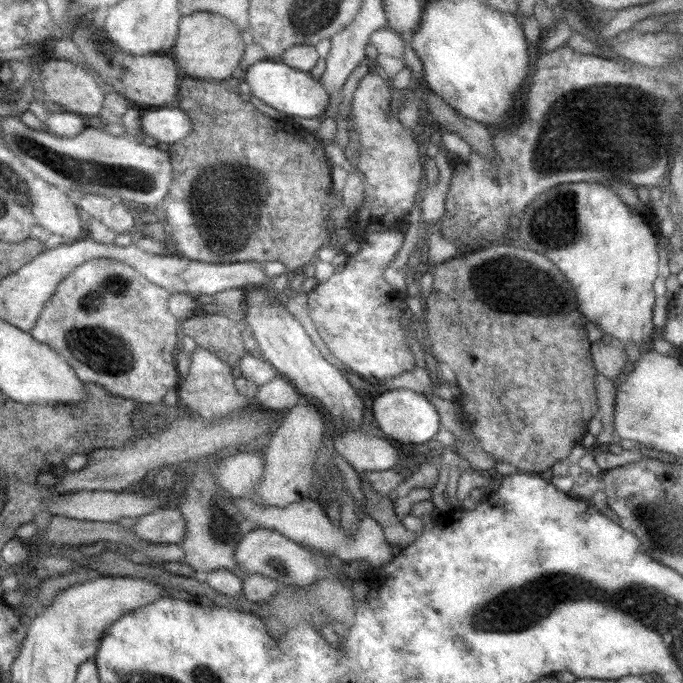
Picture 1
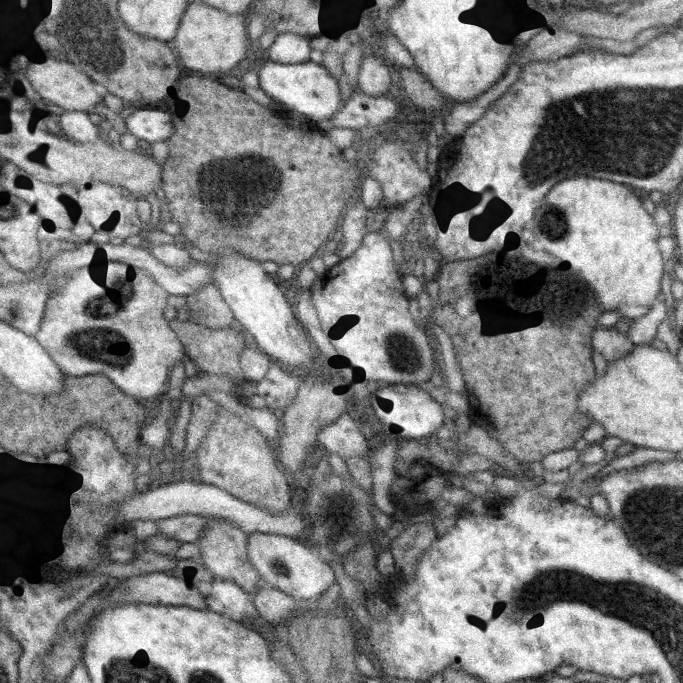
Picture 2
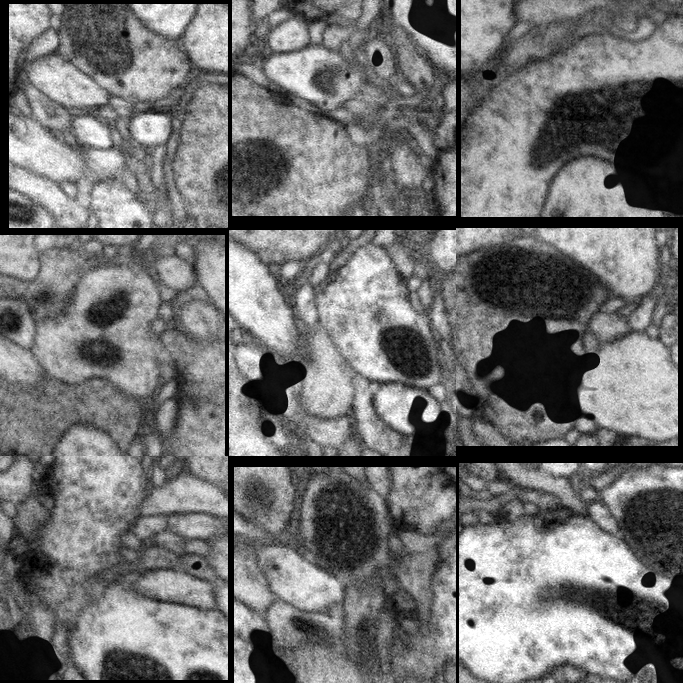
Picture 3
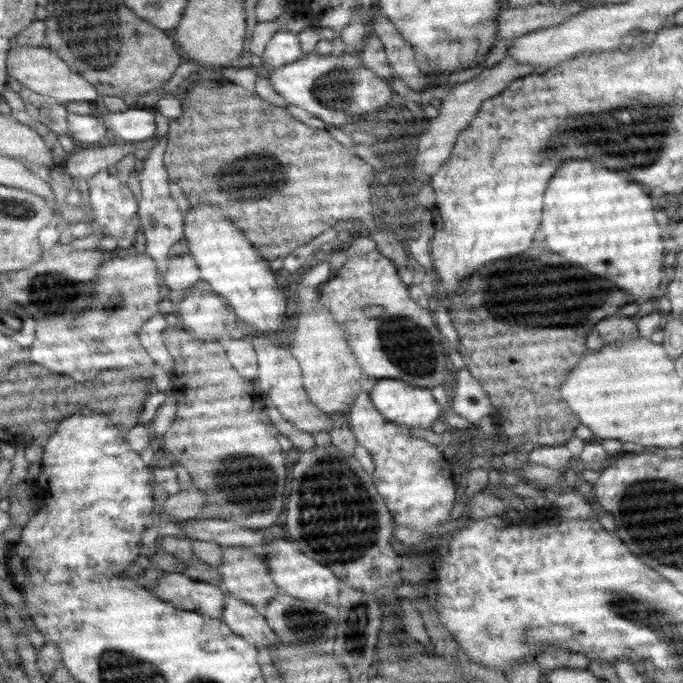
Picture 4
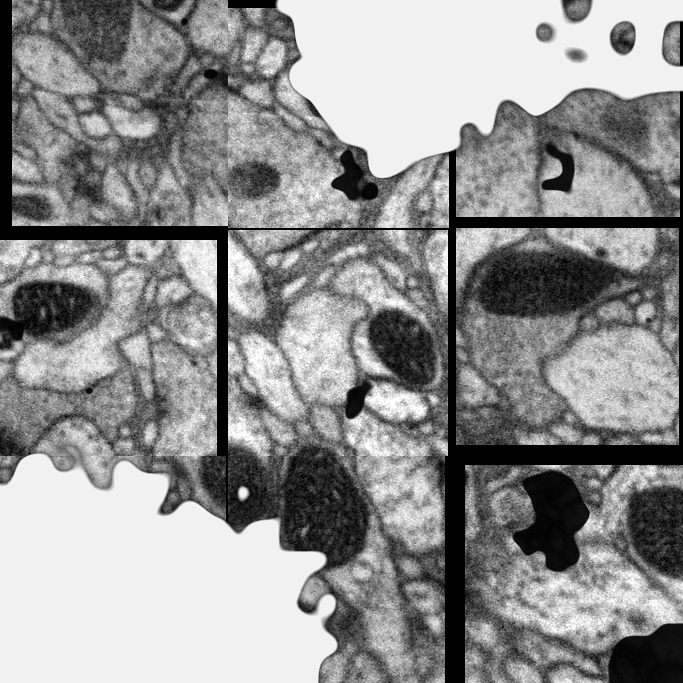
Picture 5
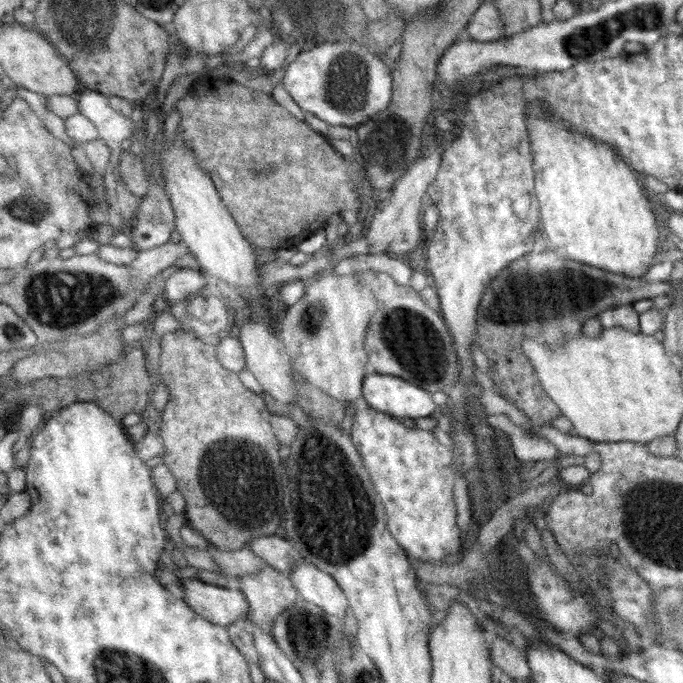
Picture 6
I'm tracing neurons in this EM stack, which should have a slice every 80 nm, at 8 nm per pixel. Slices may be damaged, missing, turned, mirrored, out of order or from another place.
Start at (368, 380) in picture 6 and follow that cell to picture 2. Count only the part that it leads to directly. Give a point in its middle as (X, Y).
(409, 413)

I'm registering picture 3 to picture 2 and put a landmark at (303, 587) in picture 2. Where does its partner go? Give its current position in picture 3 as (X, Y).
(309, 599)

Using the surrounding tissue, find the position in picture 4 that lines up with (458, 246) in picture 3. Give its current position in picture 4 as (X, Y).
(463, 255)

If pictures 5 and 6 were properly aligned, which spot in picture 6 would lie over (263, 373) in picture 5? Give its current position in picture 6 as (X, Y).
(271, 372)

